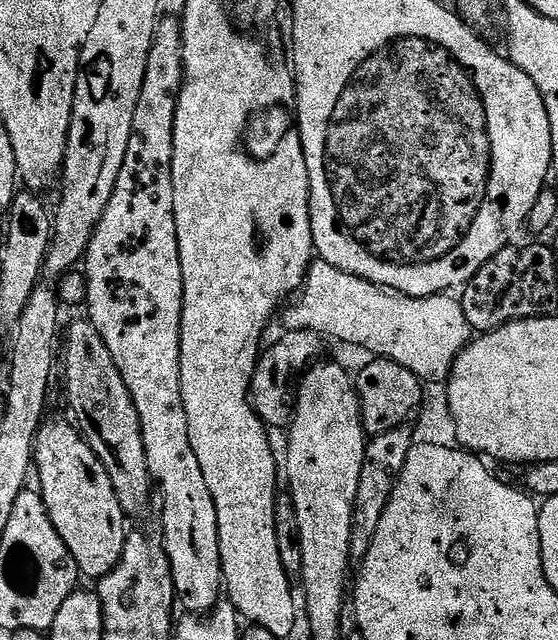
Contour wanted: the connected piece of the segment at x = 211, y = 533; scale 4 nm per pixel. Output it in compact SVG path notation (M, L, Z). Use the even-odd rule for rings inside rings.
M164 16L155 27L155 38L149 51L145 83L141 87L141 95L137 103L137 111L133 119L133 131L129 139L129 151L125 151L125 163L121 167L121 175L117 175L117 183L101 219L91 236L85 258L85 276L87 279L87 299L85 302L86 316L93 327L105 339L105 347L113 355L129 393L133 395L133 403L137 407L137 415L141 419L141 431L145 443L145 455L149 463L152 482L157 486L157 493L163 496L163 533L161 540L167 551L167 558L171 563L171 574L175 580L175 596L178 604L187 608L191 615L206 615L215 608L221 599L225 586L223 583L223 568L221 567L221 551L217 539L217 507L213 507L213 495L209 495L209 486L205 484L205 475L201 475L201 463L197 463L197 455L193 455L193 443L189 443L189 423L185 419L185 403L181 399L181 319L183 318L183 268L179 258L179 240L177 239L177 223L173 215L173 119L175 118L175 99L179 96L179 89L183 85L183 26L180 18Z

